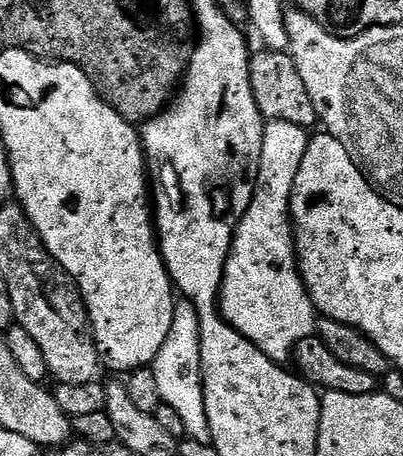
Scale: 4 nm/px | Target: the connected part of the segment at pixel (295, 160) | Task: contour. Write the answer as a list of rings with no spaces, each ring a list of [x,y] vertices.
[[[269,120],[265,123],[260,169],[254,181],[256,189],[246,214],[236,228],[236,236],[232,239],[232,249],[224,267],[224,281],[220,287],[218,307],[224,319],[230,326],[234,326],[234,330],[241,332],[247,340],[253,340],[262,350],[262,354],[266,354],[277,362],[288,362],[293,359],[298,342],[302,342],[302,338],[315,333],[318,319],[316,307],[312,305],[304,279],[300,277],[296,238],[290,219],[294,178],[298,174],[298,166],[302,166],[302,157],[306,155],[309,139],[309,129],[294,126],[294,122]]]

